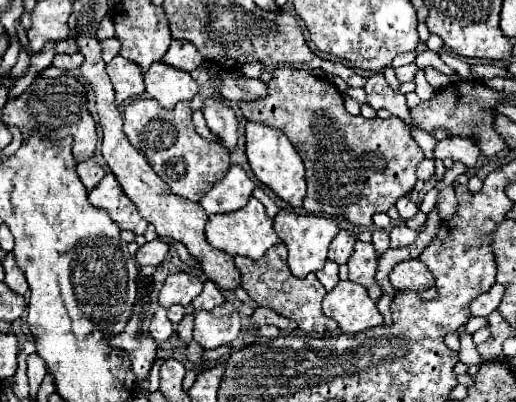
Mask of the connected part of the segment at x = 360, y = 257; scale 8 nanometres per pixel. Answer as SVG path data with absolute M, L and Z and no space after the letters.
M356 242L354 246L354 254L348 260L348 268L350 268L350 280L362 284L368 290L368 296L378 302L378 298L382 296L382 288L376 282L376 268L378 268L378 260L380 254L376 254L372 244L364 244L364 242Z

